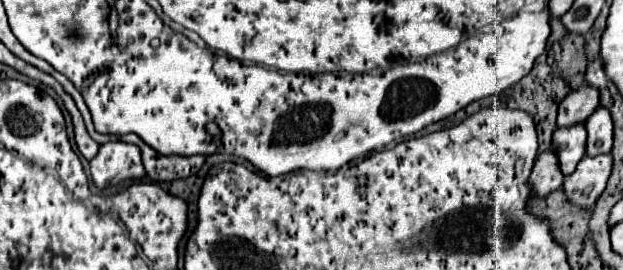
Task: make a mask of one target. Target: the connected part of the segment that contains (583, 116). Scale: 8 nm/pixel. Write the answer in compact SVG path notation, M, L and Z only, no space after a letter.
M588 85L578 87L568 93L558 107L558 127L570 127L576 123L584 123L600 105L600 93Z

